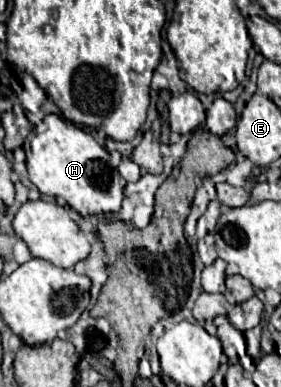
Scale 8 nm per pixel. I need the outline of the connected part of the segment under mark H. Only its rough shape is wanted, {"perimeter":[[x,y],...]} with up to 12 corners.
{"perimeter":[[60,115],[23,144],[30,181],[82,217],[118,213],[126,181]]}

